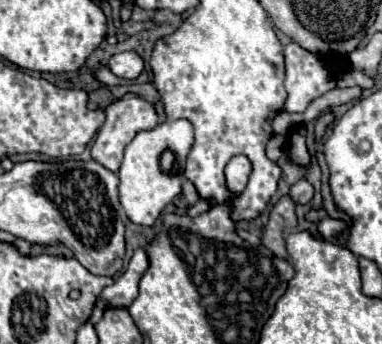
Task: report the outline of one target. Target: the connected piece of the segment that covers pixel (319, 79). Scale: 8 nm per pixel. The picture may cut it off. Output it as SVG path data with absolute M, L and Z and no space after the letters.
M295 42L285 46L285 88L287 88L287 112L303 112L315 98L333 90L335 76L327 66L307 50L301 50Z

